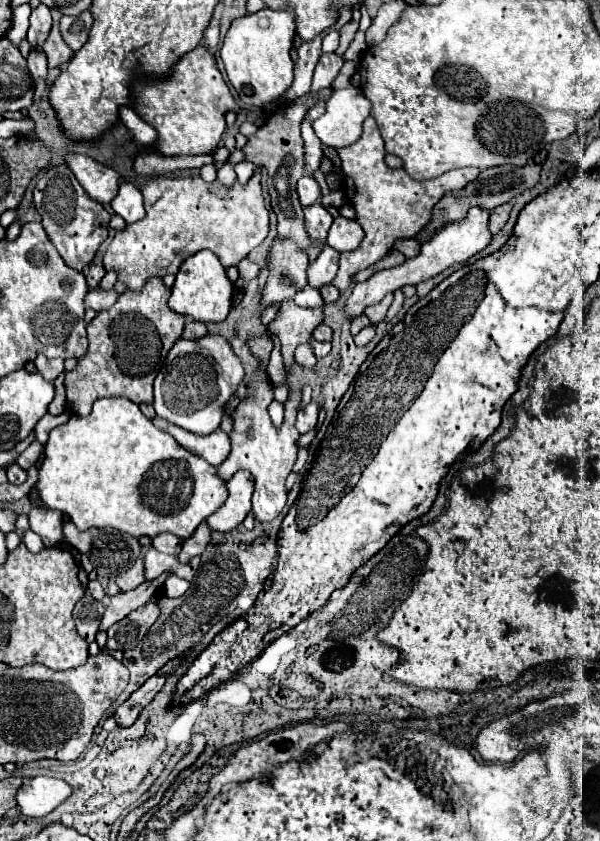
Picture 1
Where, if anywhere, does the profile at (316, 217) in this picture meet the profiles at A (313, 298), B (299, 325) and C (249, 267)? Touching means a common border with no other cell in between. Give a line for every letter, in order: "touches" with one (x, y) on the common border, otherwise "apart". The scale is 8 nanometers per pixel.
A: apart
B: apart
C: apart

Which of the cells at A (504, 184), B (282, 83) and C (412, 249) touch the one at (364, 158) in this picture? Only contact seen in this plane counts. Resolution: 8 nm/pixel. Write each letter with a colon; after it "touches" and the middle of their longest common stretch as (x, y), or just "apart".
A: touches (459, 188)
B: apart
C: touches (402, 238)

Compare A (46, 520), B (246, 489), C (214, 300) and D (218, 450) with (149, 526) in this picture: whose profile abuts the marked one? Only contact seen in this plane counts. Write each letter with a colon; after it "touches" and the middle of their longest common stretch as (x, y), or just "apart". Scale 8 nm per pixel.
A: touches (56, 509)
B: touches (221, 504)
C: apart
D: touches (182, 446)

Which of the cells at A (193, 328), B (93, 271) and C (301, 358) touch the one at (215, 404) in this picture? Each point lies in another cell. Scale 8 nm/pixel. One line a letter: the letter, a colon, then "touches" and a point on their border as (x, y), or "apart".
A: touches (194, 339)
B: apart
C: apart

